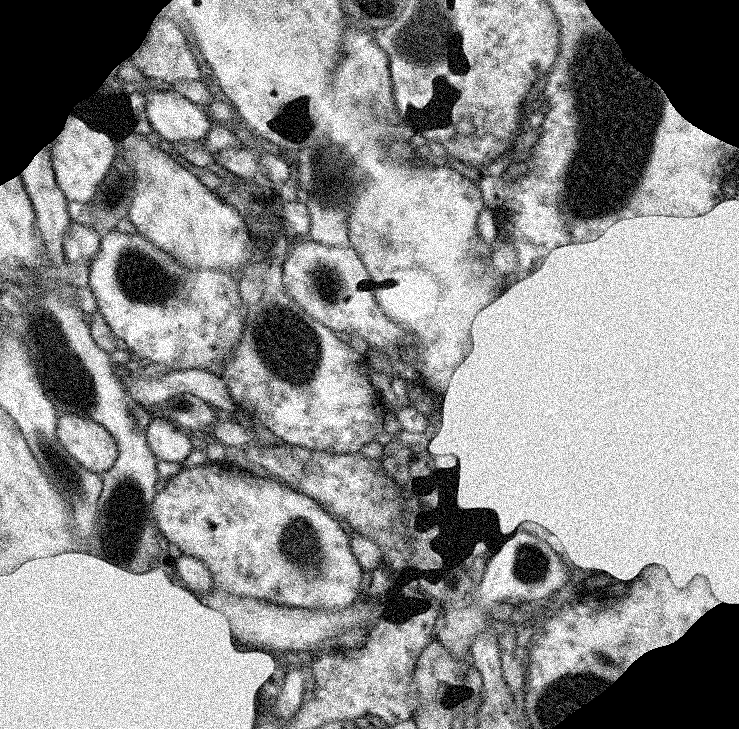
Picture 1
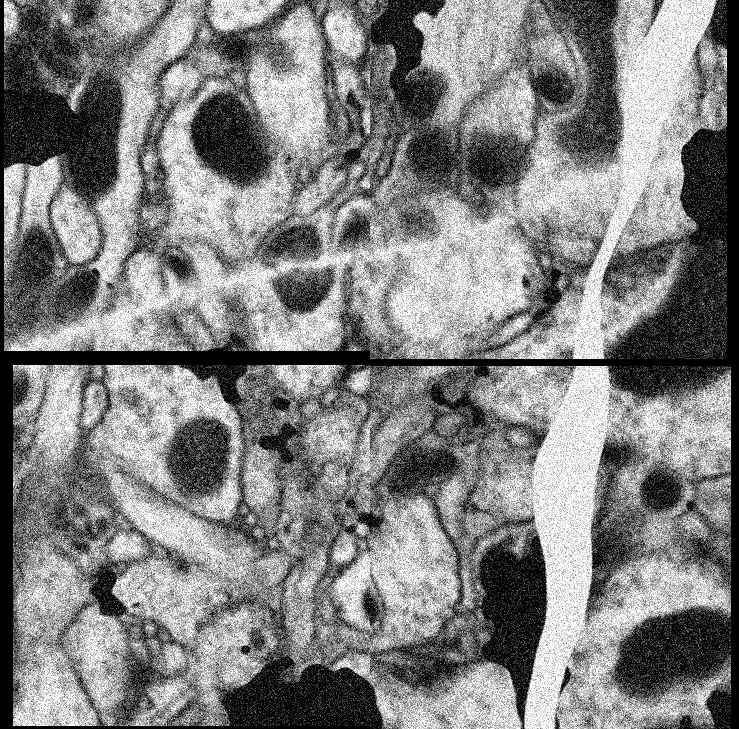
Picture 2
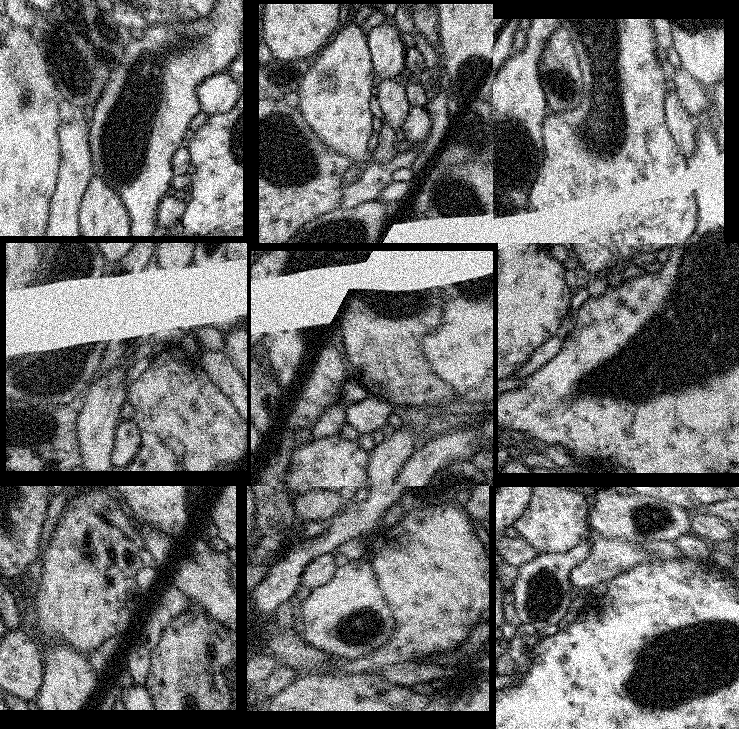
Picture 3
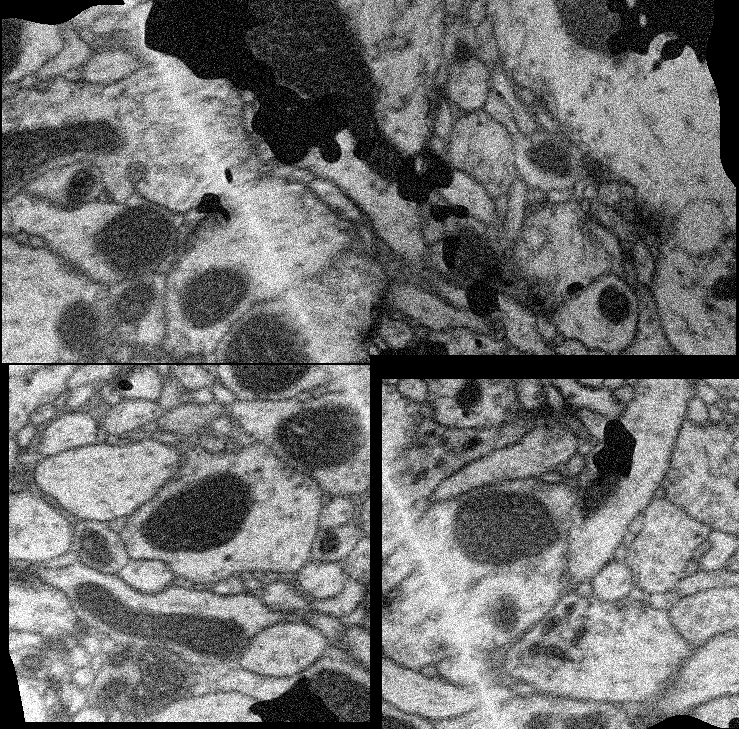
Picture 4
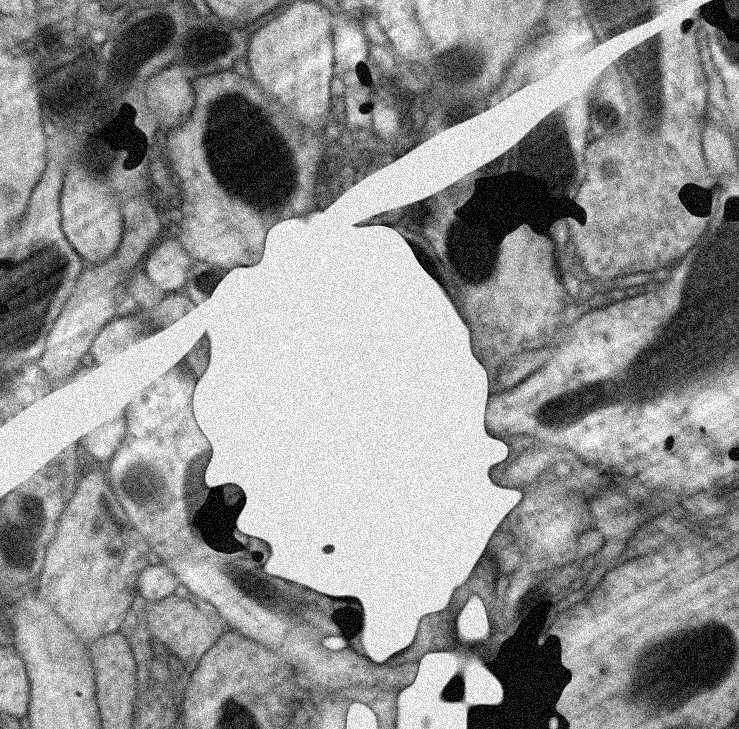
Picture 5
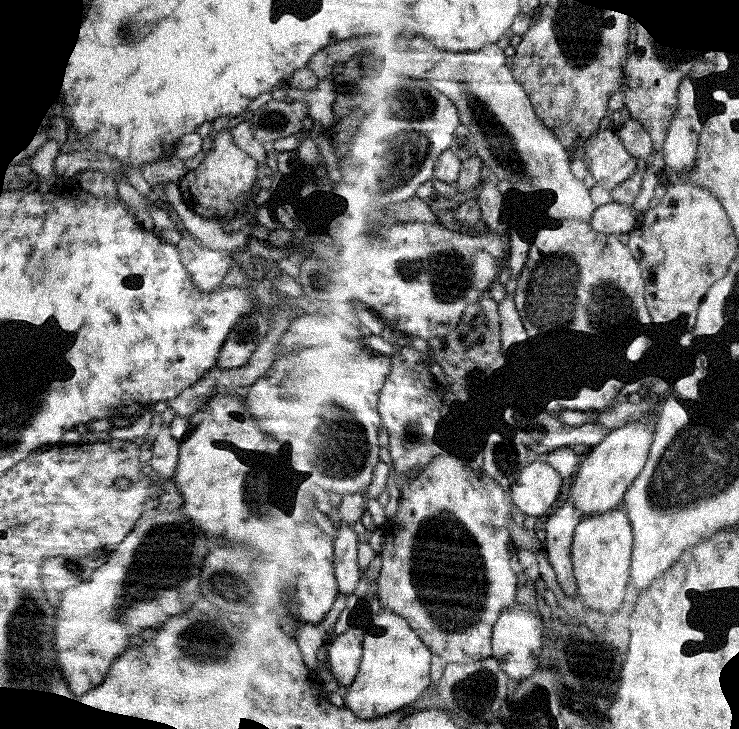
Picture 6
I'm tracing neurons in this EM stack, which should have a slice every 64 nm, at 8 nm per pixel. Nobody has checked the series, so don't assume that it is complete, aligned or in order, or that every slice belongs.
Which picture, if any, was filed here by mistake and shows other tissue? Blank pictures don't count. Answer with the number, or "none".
none

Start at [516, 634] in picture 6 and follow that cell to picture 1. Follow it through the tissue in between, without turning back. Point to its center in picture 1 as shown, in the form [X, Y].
[82, 243]

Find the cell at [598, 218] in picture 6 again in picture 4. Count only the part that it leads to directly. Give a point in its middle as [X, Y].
[614, 582]

